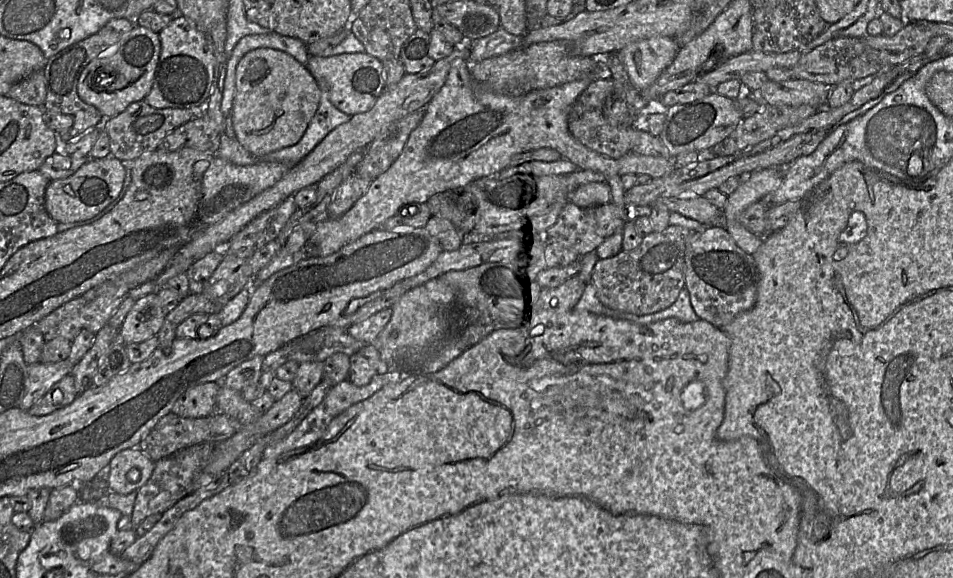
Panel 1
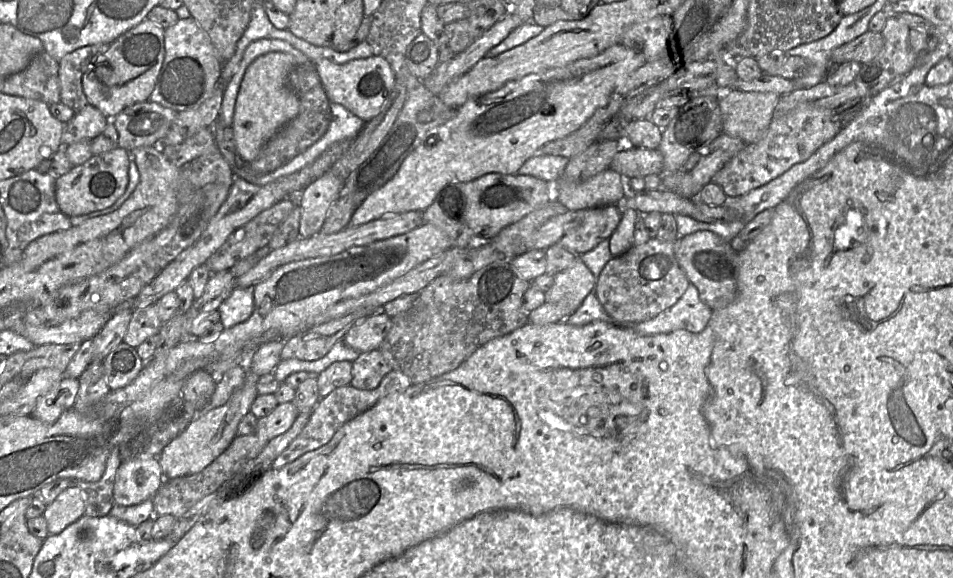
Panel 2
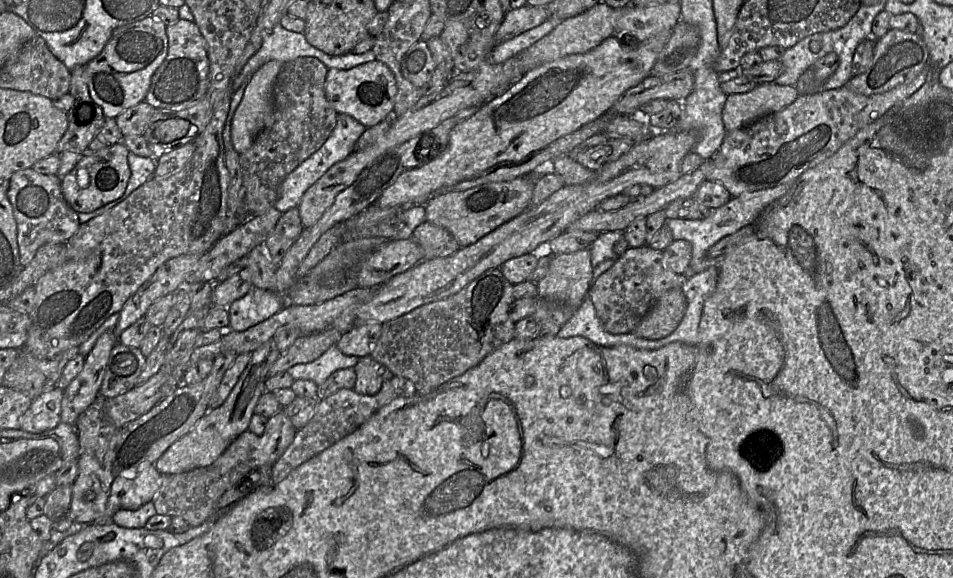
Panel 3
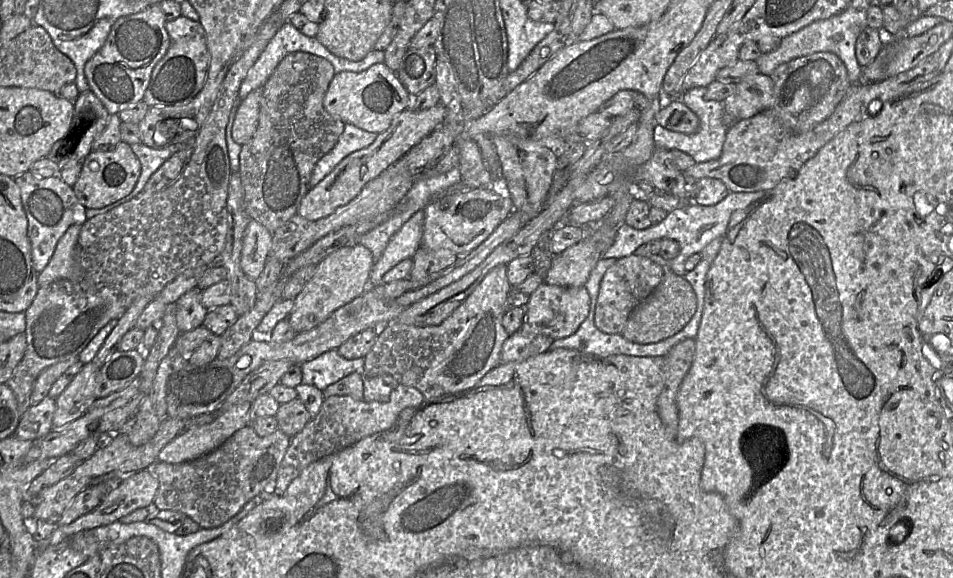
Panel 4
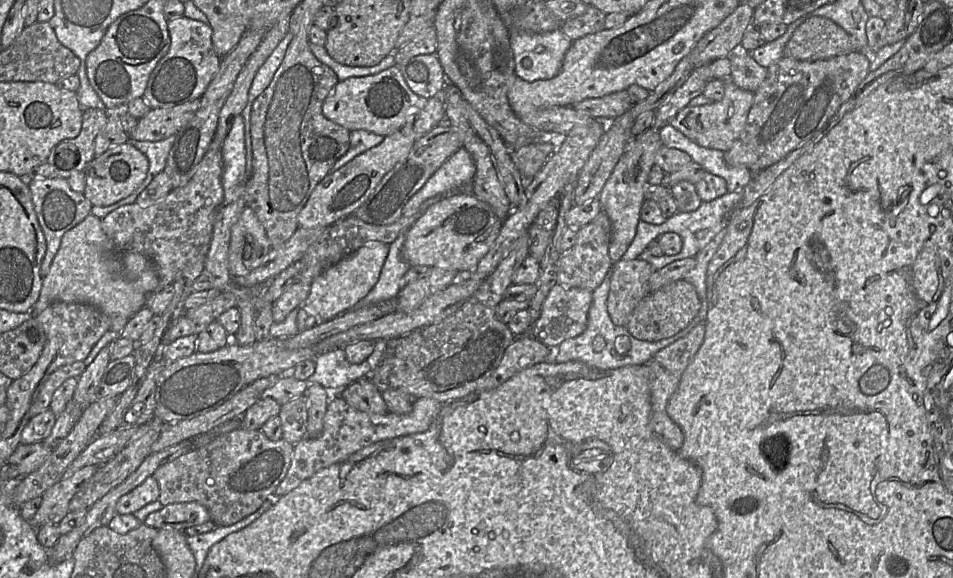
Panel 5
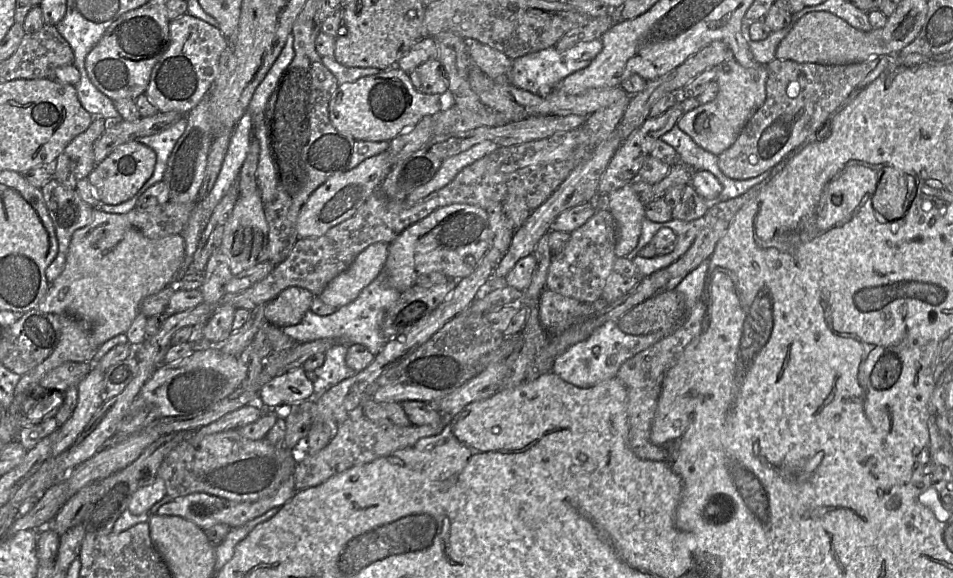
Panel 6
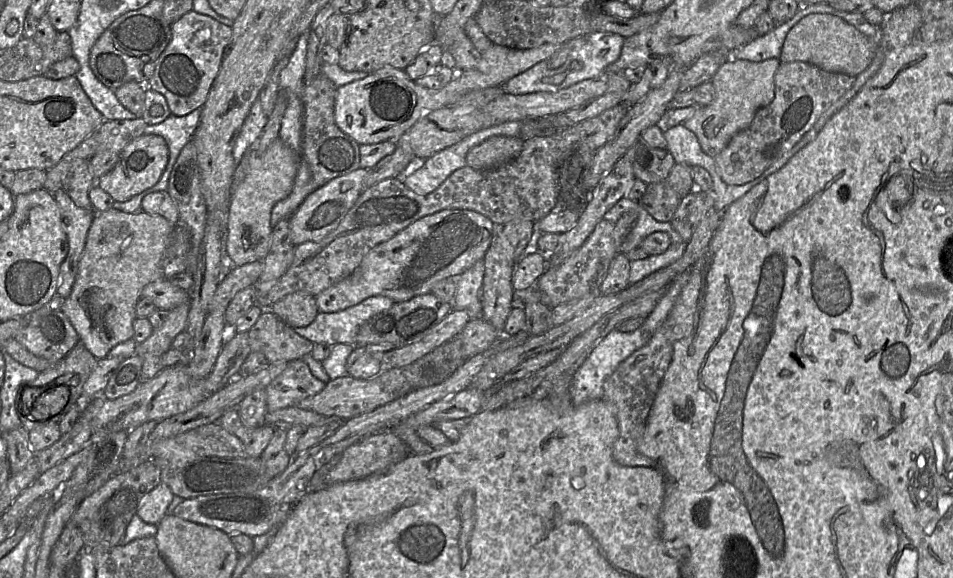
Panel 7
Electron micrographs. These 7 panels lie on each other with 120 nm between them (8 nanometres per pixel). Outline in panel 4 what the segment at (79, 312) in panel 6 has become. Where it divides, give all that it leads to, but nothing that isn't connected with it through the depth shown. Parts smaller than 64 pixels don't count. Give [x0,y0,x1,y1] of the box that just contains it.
[37,224,83,287]

